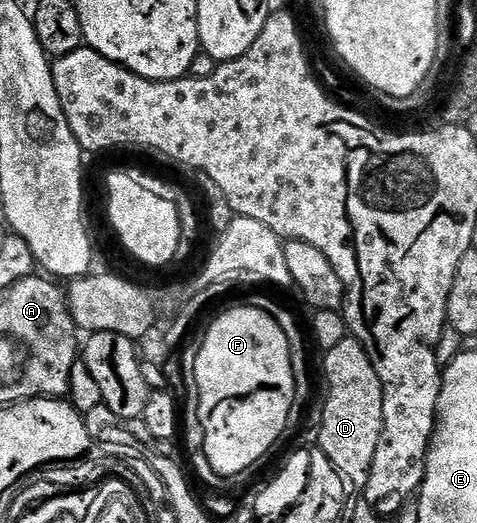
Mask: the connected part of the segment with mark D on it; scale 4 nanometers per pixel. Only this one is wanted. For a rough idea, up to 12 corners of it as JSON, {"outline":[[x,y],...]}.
{"outline":[[363,342],[323,352],[318,450],[362,489],[382,437],[382,381]]}

